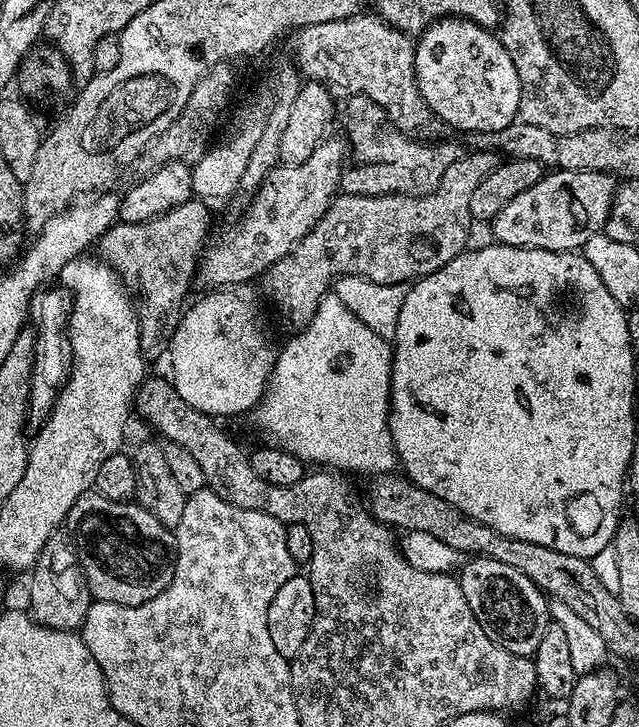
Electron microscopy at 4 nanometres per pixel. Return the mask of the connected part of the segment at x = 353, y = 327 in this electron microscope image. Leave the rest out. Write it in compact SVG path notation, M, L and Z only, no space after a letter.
M335 294L323 296L318 302L318 310L314 314L311 324L305 324L295 333L293 340L288 340L276 353L276 365L272 367L272 377L264 390L264 396L254 409L256 424L262 431L268 432L269 441L275 442L285 452L292 452L300 460L312 466L327 466L341 473L361 472L364 478L392 474L397 471L398 461L392 435L388 429L388 403L390 402L390 382L392 381L392 350L387 339L375 333L370 326L360 321Z

